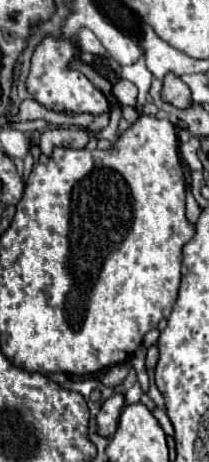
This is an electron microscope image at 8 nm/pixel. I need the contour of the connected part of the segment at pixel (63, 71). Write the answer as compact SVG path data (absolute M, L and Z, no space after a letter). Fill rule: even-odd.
M51 36L45 38L37 46L31 60L31 74L27 78L29 94L53 112L73 112L73 114L93 114L93 116L109 112L109 102L103 96L103 92L97 90L83 72L69 68L73 56L75 56L73 46L65 38L51 38Z

